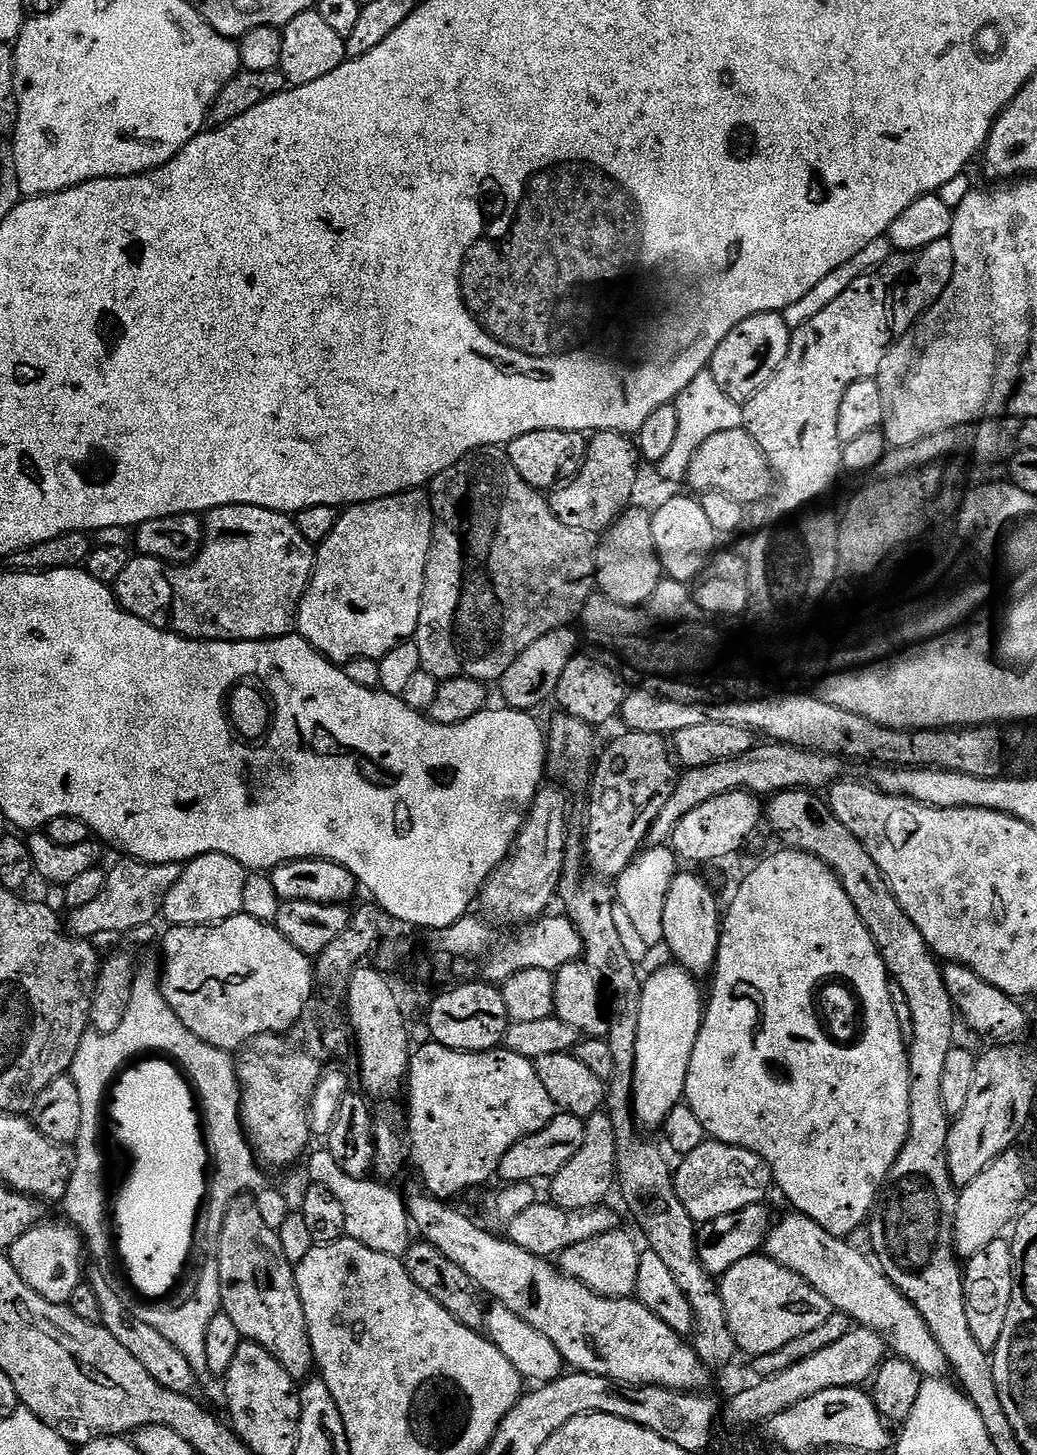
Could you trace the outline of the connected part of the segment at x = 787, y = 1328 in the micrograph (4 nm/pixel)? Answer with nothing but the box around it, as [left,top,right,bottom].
[718,1254,834,1358]

